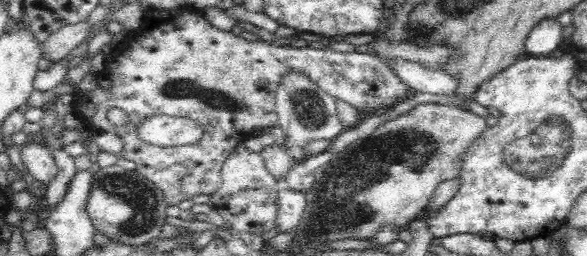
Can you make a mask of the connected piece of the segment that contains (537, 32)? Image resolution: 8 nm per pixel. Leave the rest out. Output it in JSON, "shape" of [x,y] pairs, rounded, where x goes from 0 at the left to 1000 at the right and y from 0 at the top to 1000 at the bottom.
{"shape":[[[927,70],[898,137],[894,188],[903,219],[932,219],[959,160],[959,102],[944,70]]]}

